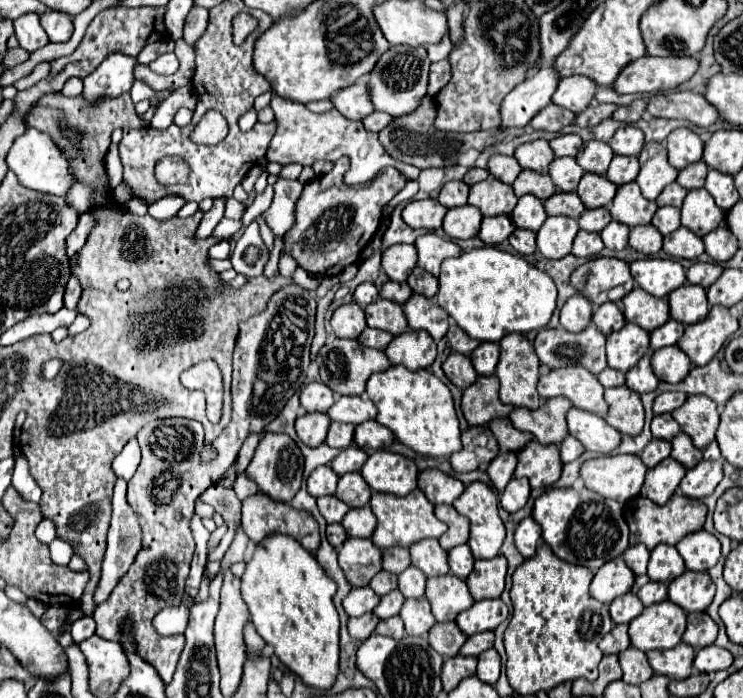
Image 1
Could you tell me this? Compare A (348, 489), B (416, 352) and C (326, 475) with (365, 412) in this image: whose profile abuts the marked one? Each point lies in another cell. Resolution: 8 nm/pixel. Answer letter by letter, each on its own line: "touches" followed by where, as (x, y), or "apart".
A: apart
B: apart
C: apart

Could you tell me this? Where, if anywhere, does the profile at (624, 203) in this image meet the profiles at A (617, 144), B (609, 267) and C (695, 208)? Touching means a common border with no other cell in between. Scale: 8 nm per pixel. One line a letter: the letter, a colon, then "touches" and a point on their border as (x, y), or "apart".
A: apart
B: apart
C: apart

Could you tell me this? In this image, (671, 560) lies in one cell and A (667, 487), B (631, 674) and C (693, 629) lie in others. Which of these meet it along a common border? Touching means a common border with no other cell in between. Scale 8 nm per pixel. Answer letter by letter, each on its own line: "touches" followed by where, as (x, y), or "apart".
A: apart
B: apart
C: apart

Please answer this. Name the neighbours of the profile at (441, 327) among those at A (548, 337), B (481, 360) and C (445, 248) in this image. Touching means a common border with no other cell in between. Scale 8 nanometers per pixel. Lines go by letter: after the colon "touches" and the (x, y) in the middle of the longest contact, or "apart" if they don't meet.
A: apart
B: apart
C: apart

